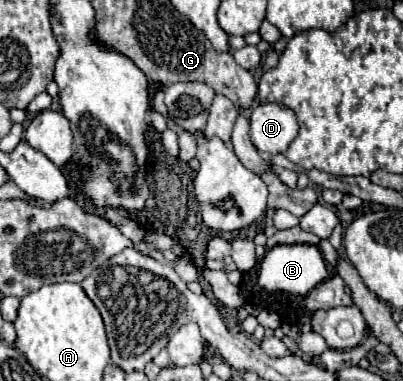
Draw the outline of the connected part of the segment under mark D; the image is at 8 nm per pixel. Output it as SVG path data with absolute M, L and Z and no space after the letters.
M278 103L258 105L250 115L250 139L260 153L284 153L298 135L296 115Z

